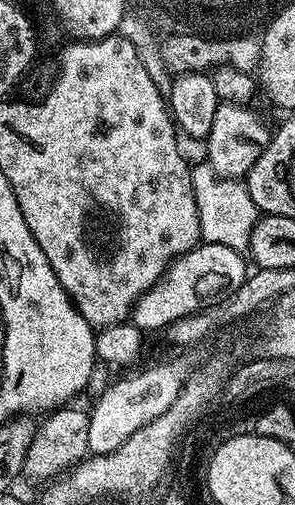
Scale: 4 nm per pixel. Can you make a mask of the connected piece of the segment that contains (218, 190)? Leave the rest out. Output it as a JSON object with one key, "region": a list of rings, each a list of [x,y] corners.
{"region":[[[200,161],[200,164],[191,168],[191,185],[195,206],[198,207],[201,240],[205,244],[218,243],[232,247],[239,253],[247,254],[250,233],[260,216],[259,209],[250,198],[247,184],[238,179],[220,178],[206,161]]]}

